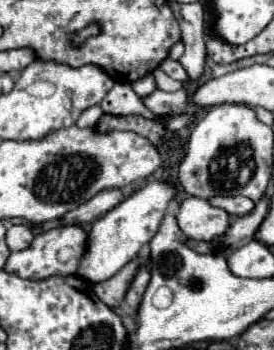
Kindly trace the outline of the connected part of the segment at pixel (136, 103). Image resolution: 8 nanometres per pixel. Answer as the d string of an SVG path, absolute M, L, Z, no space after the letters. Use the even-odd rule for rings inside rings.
M116 83L108 91L100 107L104 113L110 113L110 115L144 115L148 119L158 119L152 111L148 111L142 105L140 97L130 89L128 83Z

